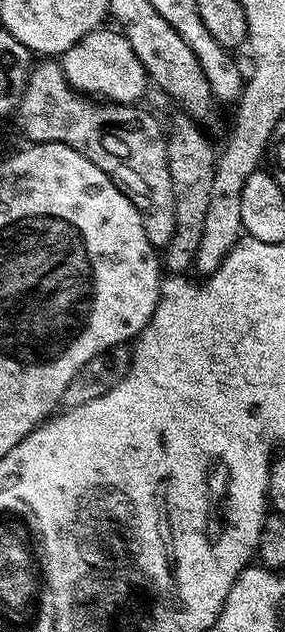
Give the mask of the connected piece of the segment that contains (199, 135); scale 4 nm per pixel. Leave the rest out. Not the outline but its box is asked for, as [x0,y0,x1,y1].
[164,113,216,273]

